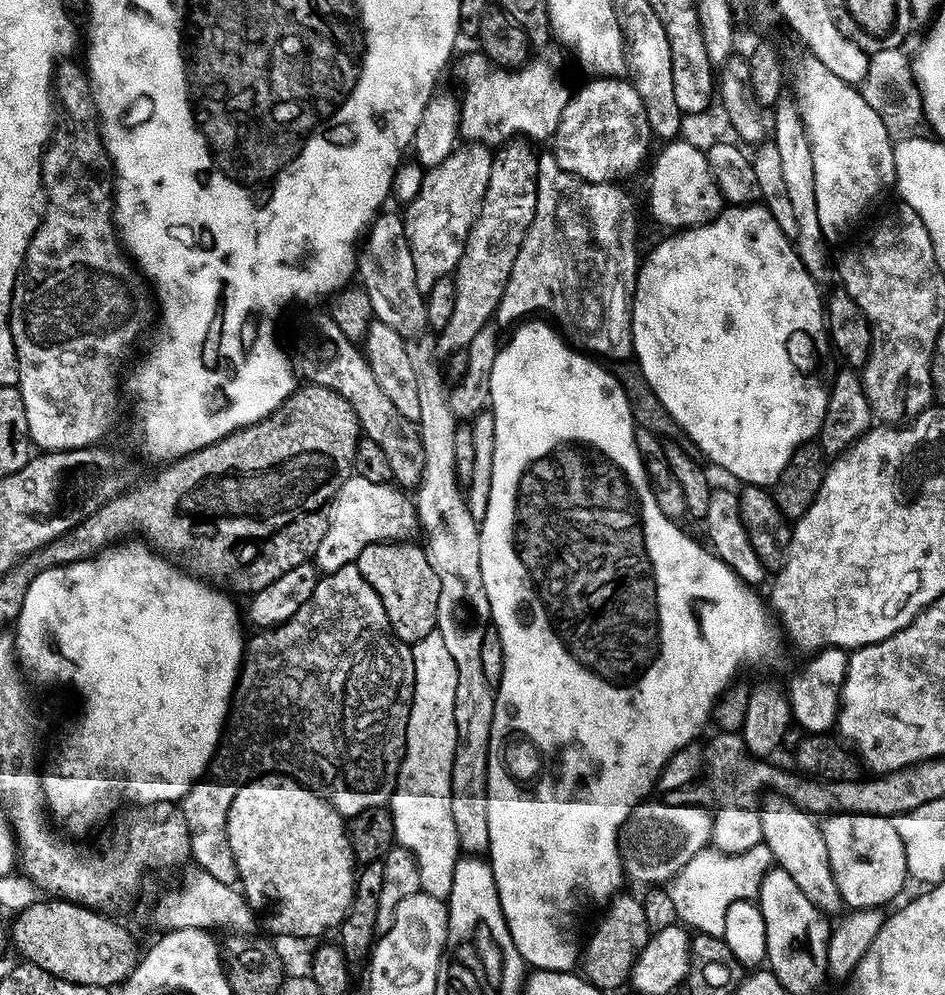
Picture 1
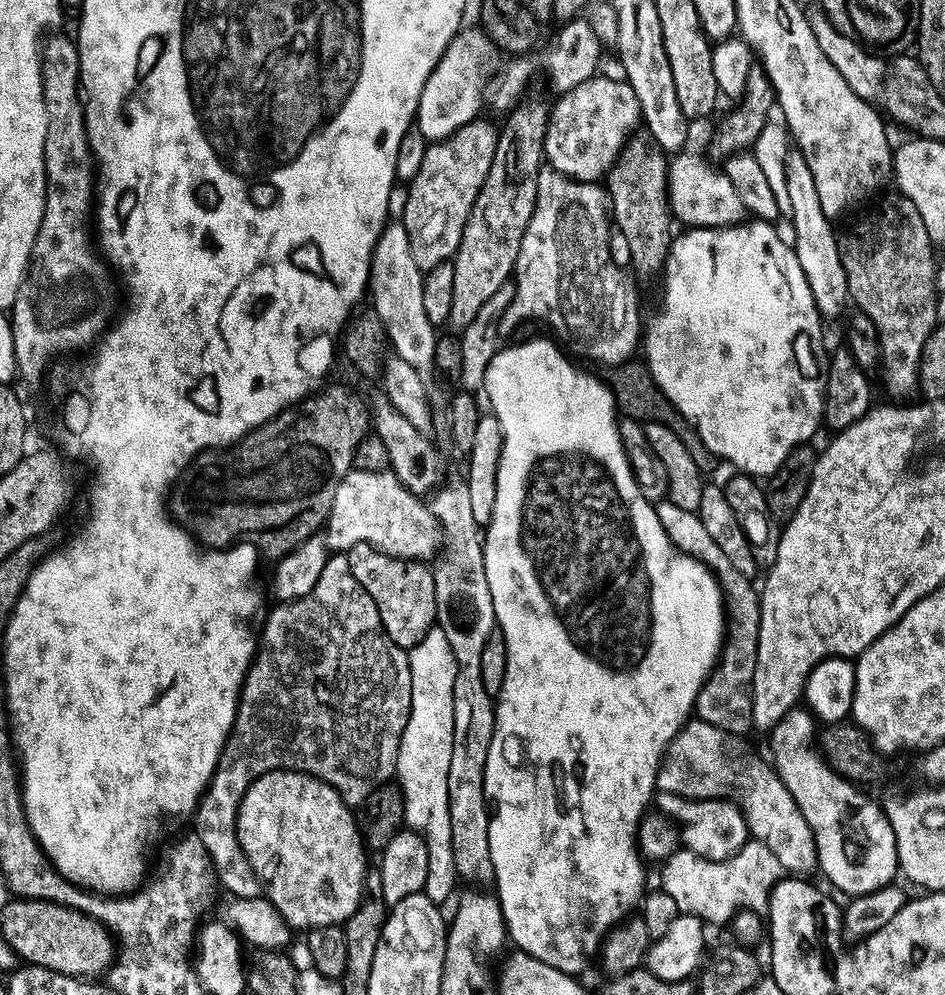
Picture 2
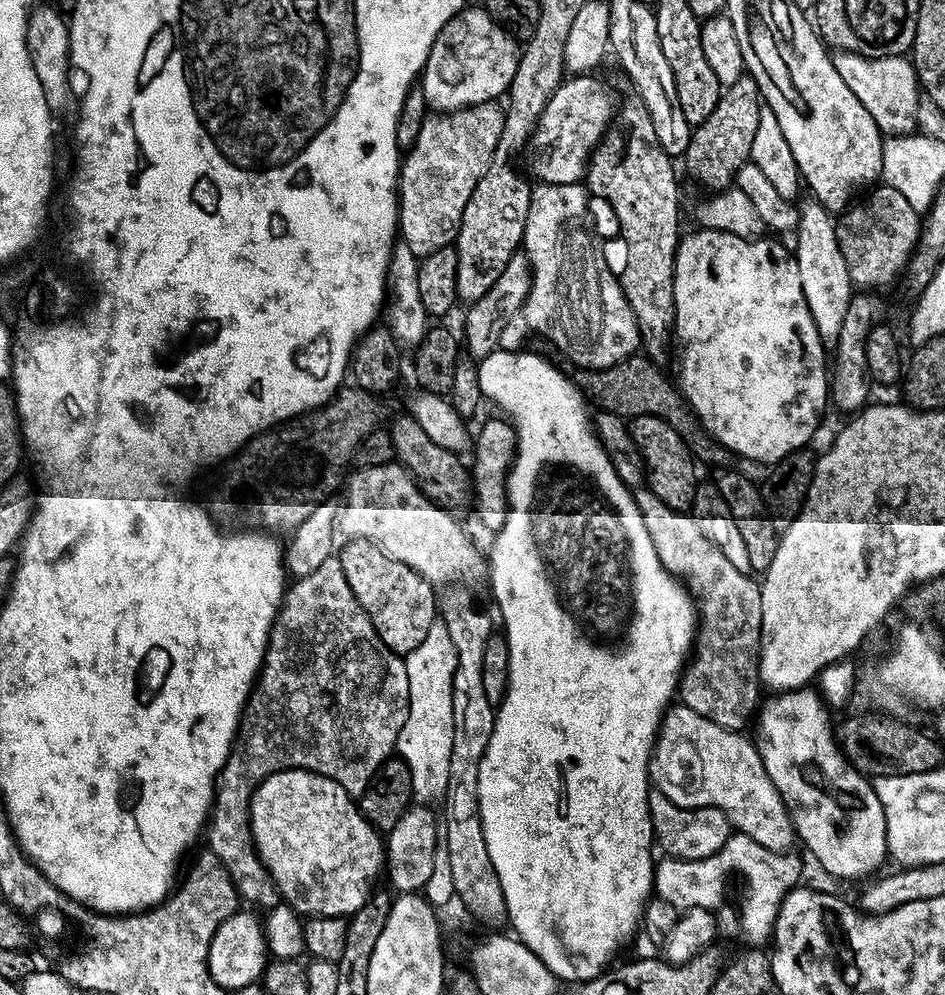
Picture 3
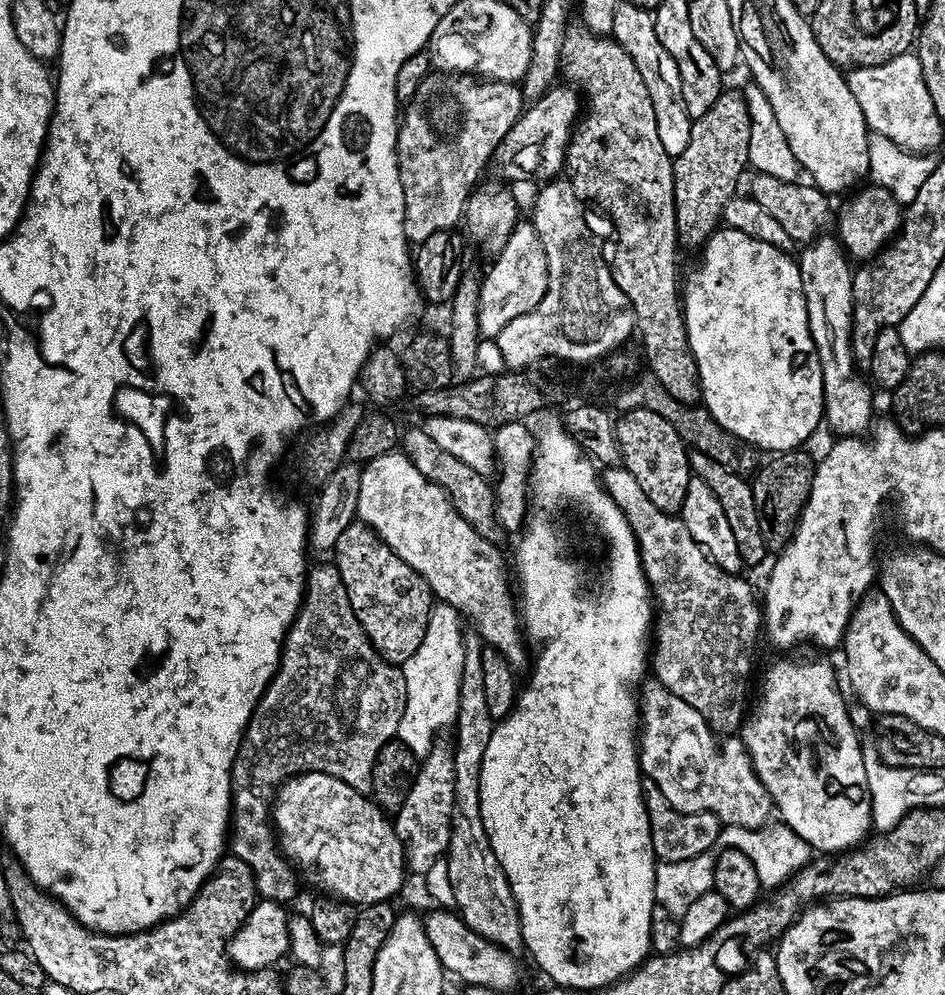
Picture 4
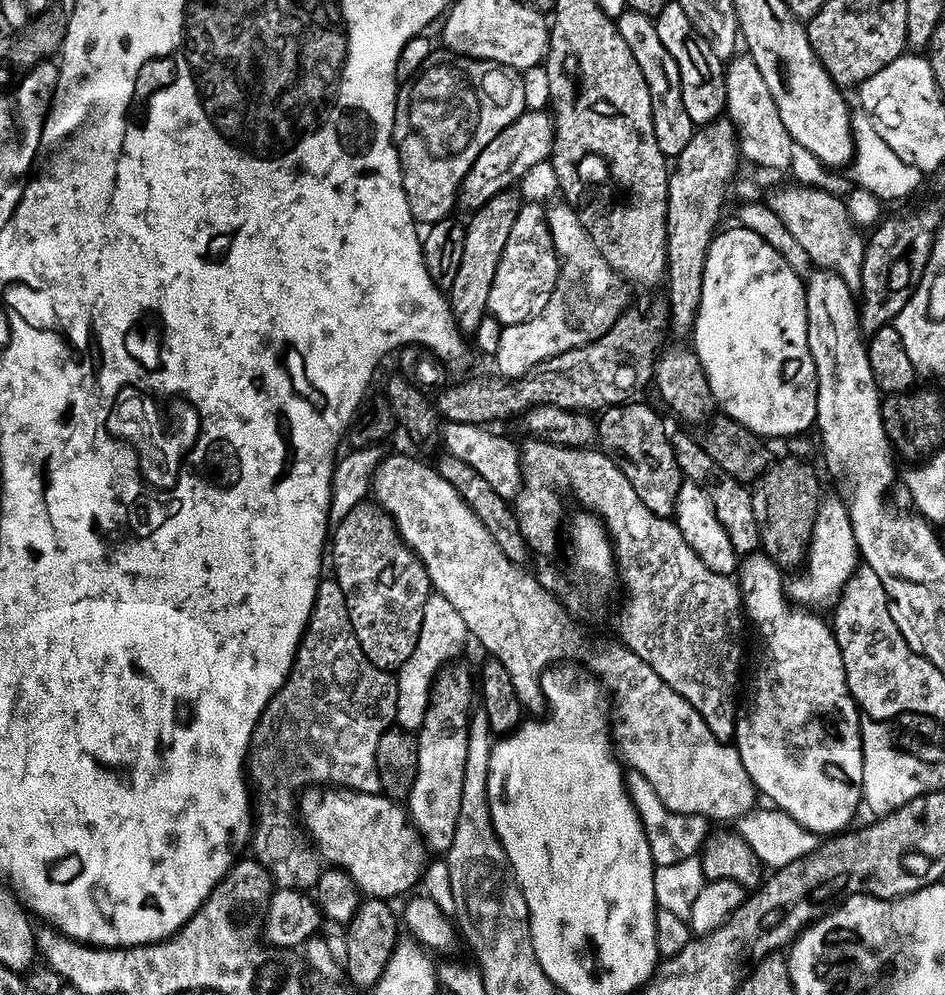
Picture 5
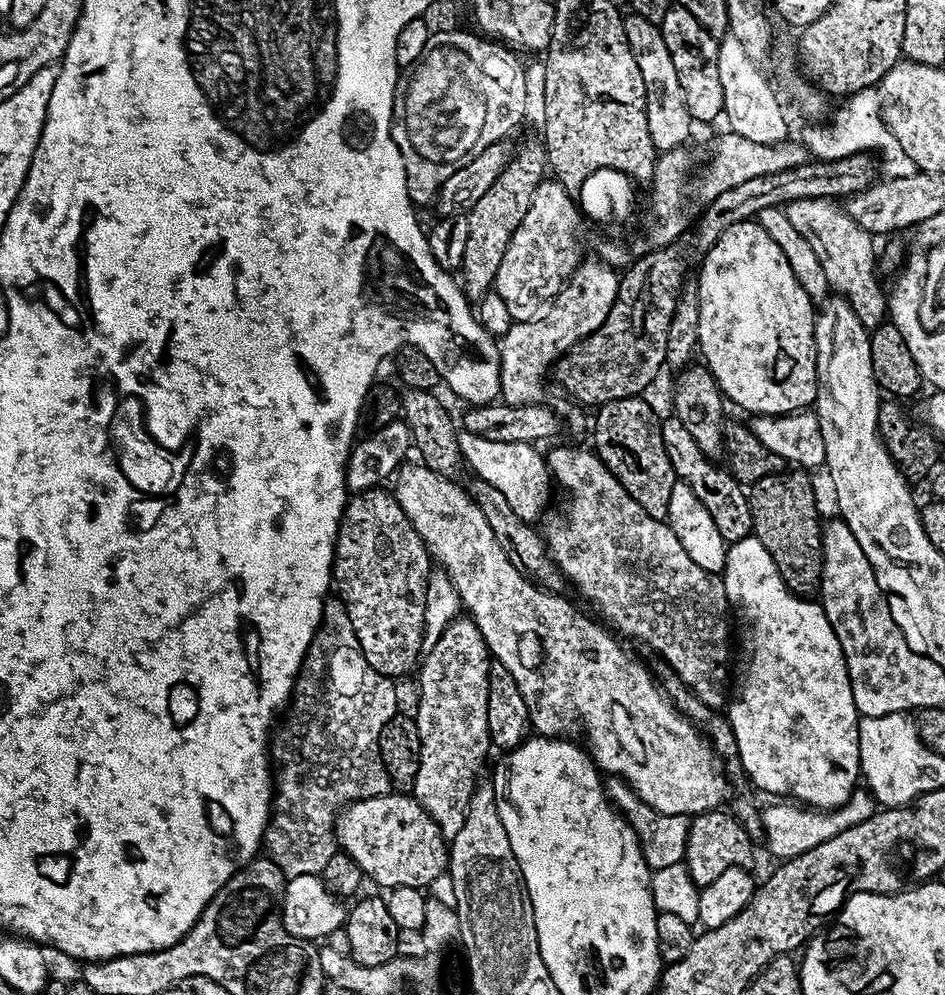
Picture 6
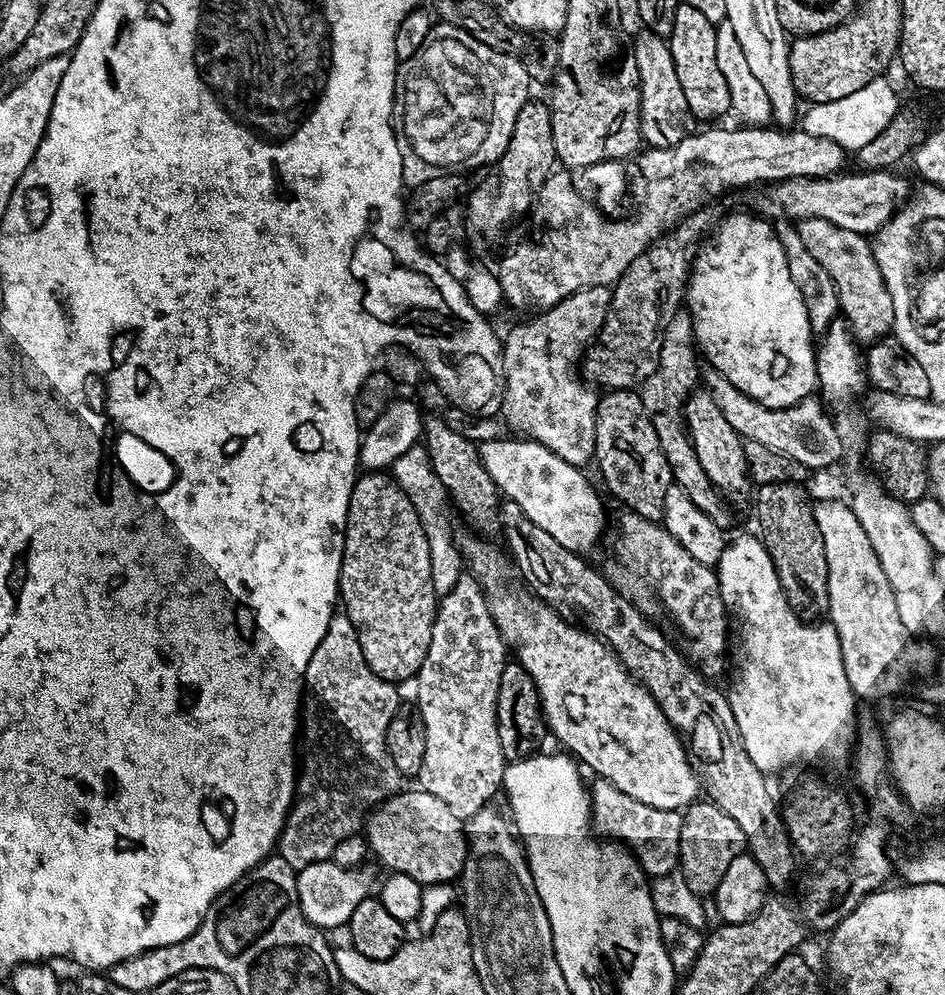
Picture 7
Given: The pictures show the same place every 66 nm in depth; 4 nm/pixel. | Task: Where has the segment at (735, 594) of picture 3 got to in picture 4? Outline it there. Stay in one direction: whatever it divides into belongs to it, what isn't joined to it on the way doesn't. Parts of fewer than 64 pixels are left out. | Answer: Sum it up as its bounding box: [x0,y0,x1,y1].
[600,467,763,738]

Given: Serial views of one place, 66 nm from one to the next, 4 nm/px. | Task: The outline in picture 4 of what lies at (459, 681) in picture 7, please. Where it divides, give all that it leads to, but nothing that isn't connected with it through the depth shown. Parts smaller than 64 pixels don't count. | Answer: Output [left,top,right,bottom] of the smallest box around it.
[394,747,454,874]

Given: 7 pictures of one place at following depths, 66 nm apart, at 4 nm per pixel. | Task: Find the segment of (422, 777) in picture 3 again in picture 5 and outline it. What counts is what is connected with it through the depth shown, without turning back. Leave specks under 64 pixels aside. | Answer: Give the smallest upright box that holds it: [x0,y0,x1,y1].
[394,594,470,730]

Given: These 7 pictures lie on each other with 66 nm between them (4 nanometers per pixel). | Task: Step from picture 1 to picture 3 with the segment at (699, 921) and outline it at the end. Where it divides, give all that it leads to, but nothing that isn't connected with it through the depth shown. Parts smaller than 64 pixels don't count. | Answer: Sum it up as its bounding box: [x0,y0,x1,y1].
[653,832,802,948]

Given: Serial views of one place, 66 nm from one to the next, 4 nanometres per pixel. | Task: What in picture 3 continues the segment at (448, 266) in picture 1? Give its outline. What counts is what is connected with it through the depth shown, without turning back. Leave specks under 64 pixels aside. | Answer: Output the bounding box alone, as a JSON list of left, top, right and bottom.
[398,103,504,258]

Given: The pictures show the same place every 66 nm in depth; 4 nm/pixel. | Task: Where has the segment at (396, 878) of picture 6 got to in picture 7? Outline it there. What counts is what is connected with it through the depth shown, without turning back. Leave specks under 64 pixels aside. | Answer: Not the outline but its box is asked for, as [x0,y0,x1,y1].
[366,790,468,886]

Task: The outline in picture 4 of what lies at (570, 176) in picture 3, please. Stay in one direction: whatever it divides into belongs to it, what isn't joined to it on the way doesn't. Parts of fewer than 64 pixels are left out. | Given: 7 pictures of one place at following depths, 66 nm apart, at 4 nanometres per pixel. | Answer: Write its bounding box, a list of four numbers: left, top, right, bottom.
[494,86,582,182]

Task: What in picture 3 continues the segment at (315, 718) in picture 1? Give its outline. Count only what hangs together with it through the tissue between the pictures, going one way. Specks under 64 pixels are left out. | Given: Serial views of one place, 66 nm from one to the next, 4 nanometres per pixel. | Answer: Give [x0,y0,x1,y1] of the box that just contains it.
[206,566,408,910]

